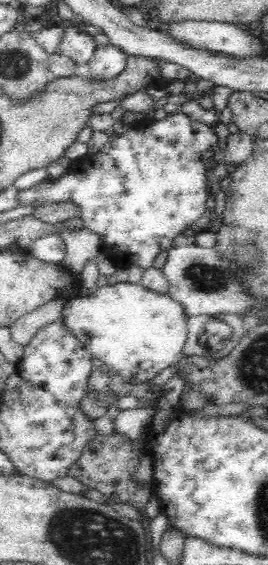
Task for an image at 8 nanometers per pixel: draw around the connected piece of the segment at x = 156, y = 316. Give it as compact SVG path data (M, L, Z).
M116 283L84 289L80 295L71 298L61 309L61 324L69 335L75 337L106 369L118 373L124 382L150 382L158 373L176 364L187 338L187 315L182 306L168 295L150 291L141 283Z

